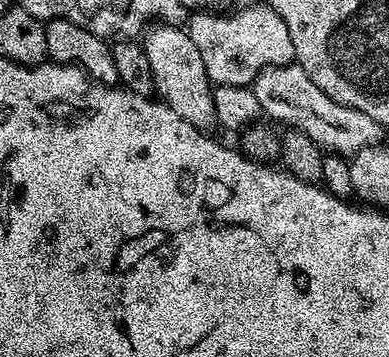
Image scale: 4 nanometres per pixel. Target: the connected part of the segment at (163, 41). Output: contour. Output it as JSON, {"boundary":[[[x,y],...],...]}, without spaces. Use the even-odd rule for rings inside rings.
{"boundary":[[[156,23],[144,33],[141,45],[153,71],[155,94],[187,123],[202,130],[208,129],[209,125],[213,126],[216,121],[213,86],[205,72],[201,52],[193,44],[186,29],[172,23]]]}

